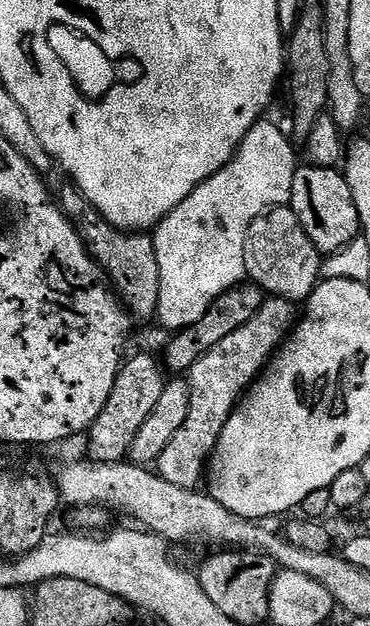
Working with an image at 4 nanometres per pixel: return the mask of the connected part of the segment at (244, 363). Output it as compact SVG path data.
M264 299L261 310L257 310L257 314L253 314L253 318L249 318L249 322L245 322L245 326L241 326L241 330L233 330L233 334L229 334L229 338L217 342L217 346L213 346L213 350L209 350L209 354L202 356L190 368L189 414L185 414L185 422L181 422L181 430L177 430L177 434L173 434L173 438L169 438L165 450L157 461L157 475L165 478L165 482L173 482L173 486L182 488L198 489L200 487L201 481L208 471L211 455L215 452L217 442L221 438L221 430L225 430L225 422L229 422L231 412L239 403L243 393L251 387L256 376L267 367L267 361L279 351L283 341L294 329L297 323L295 308L296 305L289 300Z

